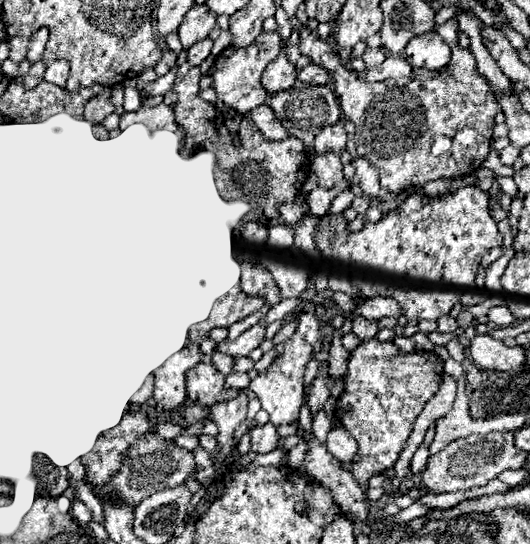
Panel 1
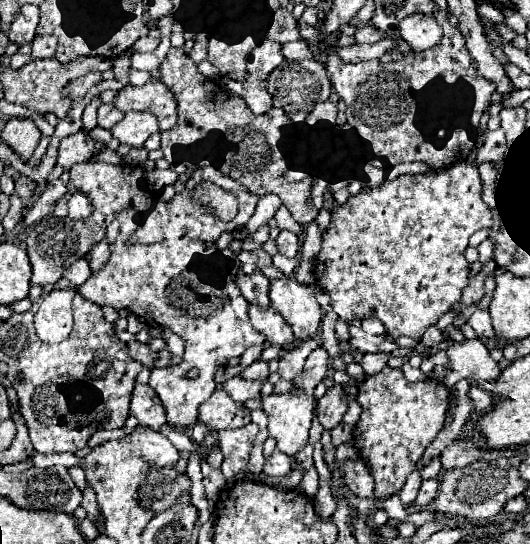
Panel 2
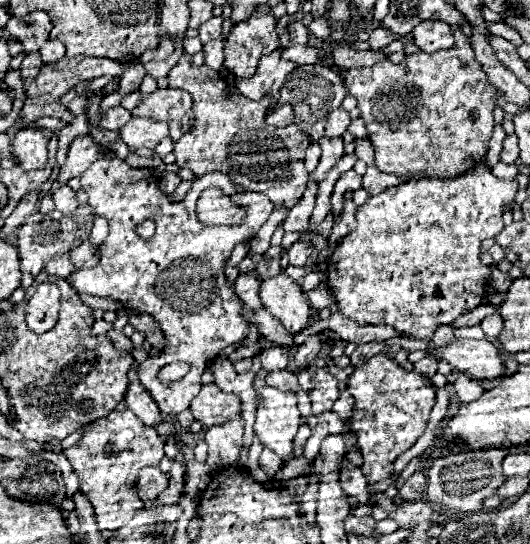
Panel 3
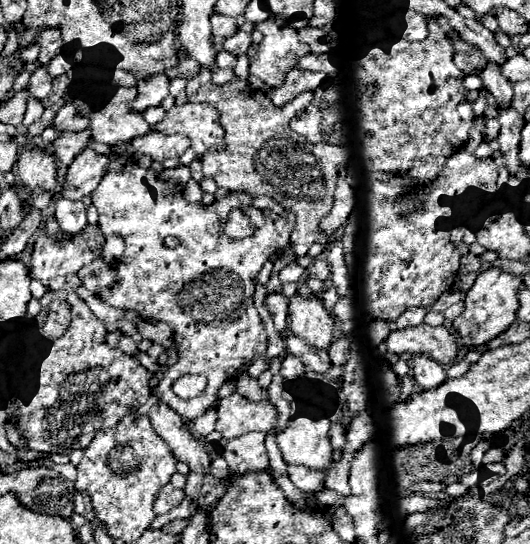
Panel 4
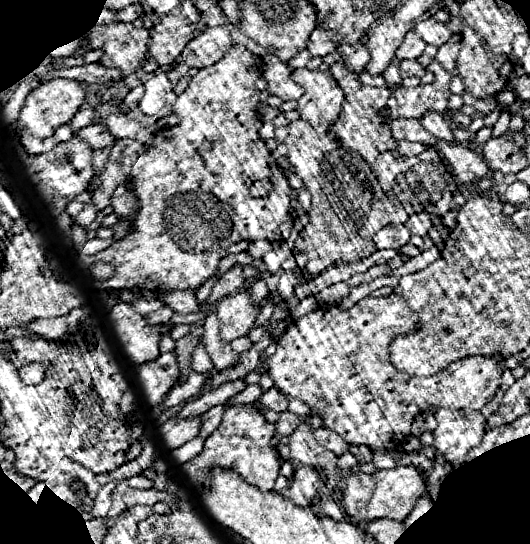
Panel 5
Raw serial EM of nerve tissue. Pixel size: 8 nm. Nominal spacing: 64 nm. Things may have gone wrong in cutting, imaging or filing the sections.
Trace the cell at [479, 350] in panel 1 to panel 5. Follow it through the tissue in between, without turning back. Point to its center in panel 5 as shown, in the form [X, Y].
[304, 448]

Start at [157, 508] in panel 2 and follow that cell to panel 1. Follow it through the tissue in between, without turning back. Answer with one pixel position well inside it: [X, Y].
[152, 465]

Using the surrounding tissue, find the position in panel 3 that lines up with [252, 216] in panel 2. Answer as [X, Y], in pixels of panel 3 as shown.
[264, 222]

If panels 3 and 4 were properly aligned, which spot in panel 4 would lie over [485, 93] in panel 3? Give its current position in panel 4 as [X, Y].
[461, 80]

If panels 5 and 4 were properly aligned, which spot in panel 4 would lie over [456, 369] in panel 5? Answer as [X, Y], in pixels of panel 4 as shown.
[447, 184]

